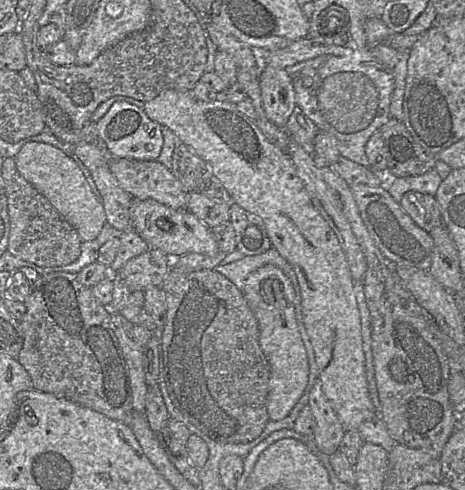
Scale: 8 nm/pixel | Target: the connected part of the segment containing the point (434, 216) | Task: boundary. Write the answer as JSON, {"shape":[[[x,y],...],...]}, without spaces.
{"shape":[[[407,192],[399,204],[412,220],[428,233],[442,224],[440,205],[433,196]]]}

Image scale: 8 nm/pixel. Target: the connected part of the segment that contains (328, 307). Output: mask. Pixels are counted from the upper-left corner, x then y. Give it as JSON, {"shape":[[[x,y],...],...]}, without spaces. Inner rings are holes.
{"shape":[[[169,89],[146,102],[142,109],[152,121],[168,127],[179,143],[186,145],[211,165],[213,176],[227,190],[232,203],[263,221],[272,248],[291,265],[296,274],[300,286],[303,323],[314,350],[322,392],[345,432],[356,431],[363,422],[378,415],[368,390],[361,318],[354,295],[354,279],[346,256],[335,232],[313,206],[289,155],[270,143],[255,120],[240,113],[235,105],[221,99],[204,102],[195,99],[190,91]]]}

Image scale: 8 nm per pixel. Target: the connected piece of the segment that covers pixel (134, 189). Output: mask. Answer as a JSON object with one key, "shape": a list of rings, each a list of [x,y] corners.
{"shape":[[[111,156],[108,165],[119,185],[132,198],[153,199],[173,209],[186,209],[188,193],[172,171],[157,160]]]}

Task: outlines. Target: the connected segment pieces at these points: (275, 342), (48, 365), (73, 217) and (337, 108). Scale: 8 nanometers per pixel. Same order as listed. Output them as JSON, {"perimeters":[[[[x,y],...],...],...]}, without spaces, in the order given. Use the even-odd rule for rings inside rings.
{"perimeters":[[[[269,264],[248,275],[242,292],[258,322],[260,348],[270,367],[267,396],[269,419],[279,421],[291,412],[309,381],[309,361],[295,315],[295,291],[283,271]]],[[[50,272],[37,278],[23,303],[26,313],[20,325],[24,343],[17,360],[29,373],[33,389],[66,398],[110,419],[131,425],[133,404],[129,370],[123,361],[113,316],[96,300],[91,288],[82,285],[77,274]]],[[[28,142],[15,157],[16,167],[23,178],[41,193],[58,213],[78,232],[82,242],[97,238],[106,224],[100,195],[95,195],[77,163],[54,146]]],[[[364,40],[364,49],[348,49],[343,55],[322,55],[285,68],[295,92],[296,106],[321,132],[335,137],[340,156],[371,169],[365,154],[369,138],[389,120],[389,107],[394,89],[392,72],[374,58],[372,48]]]]}

